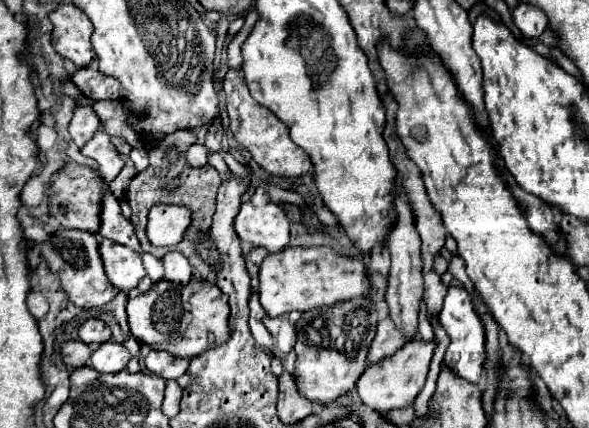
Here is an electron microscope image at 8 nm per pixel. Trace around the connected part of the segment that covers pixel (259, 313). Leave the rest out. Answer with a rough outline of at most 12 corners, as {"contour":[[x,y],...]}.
{"contour":[[251,295],[249,325],[257,345],[295,375],[295,325],[271,319]]}

